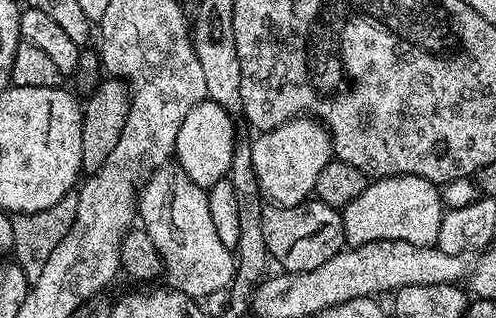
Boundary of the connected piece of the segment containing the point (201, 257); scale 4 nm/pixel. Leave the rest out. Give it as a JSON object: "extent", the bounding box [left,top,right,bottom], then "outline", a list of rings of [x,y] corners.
{"extent":[137,167,235,299],"outline":[[[158,167],[148,174],[139,189],[137,217],[140,228],[151,235],[151,243],[155,243],[165,264],[165,273],[173,276],[172,288],[194,299],[230,288],[235,270],[234,250],[223,247],[215,232],[211,211],[207,211],[206,190],[186,173],[176,167]]]}

